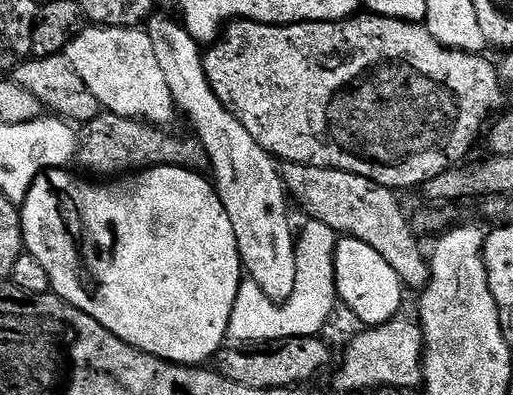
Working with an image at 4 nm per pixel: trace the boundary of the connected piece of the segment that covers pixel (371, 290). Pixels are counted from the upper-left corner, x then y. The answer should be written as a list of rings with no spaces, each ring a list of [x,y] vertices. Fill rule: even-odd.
[[[342,237],[339,240],[334,252],[334,278],[338,284],[341,304],[346,304],[363,321],[363,326],[385,325],[387,321],[395,320],[399,316],[398,308],[402,305],[402,293],[404,294],[402,280],[396,275],[396,271],[392,271],[392,267],[388,267],[388,262],[375,249],[368,247],[368,243],[360,243],[360,239],[355,237]]]

